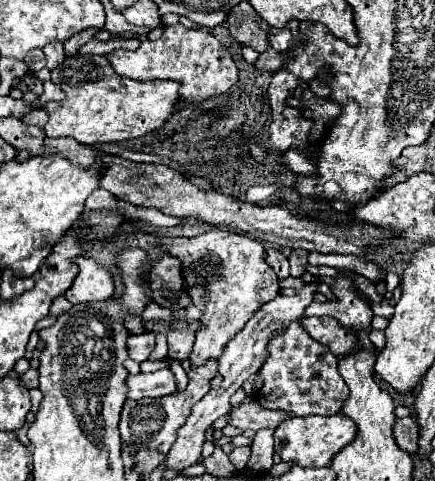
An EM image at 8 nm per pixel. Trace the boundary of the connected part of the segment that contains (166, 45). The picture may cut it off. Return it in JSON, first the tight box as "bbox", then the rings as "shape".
{"bbox":[107,23,237,107],"shape":[[[181,23],[165,27],[161,39],[157,39],[157,41],[149,41],[147,39],[135,51],[125,51],[125,49],[113,51],[113,53],[107,55],[107,59],[109,59],[113,71],[119,77],[129,77],[129,79],[135,79],[135,81],[155,81],[155,79],[173,79],[173,81],[179,81],[181,83],[179,107],[183,103],[187,103],[187,105],[199,105],[199,103],[203,103],[207,99],[215,99],[215,97],[227,93],[237,83],[237,67],[235,67],[229,51],[211,33],[187,29]]]}

